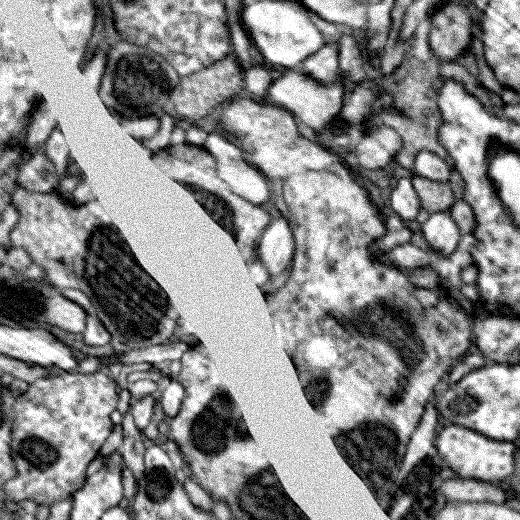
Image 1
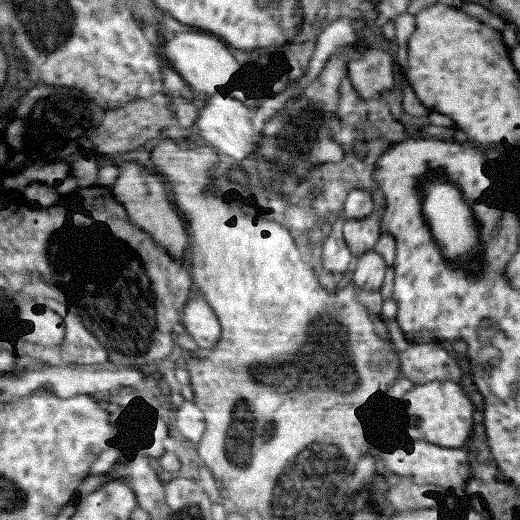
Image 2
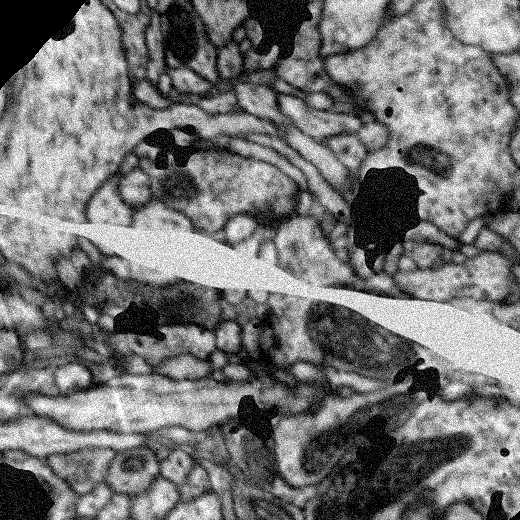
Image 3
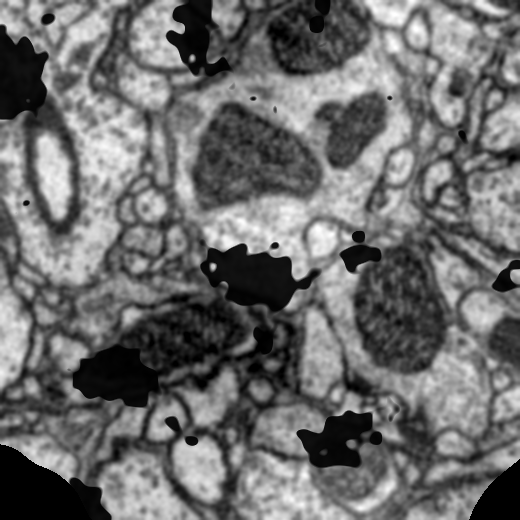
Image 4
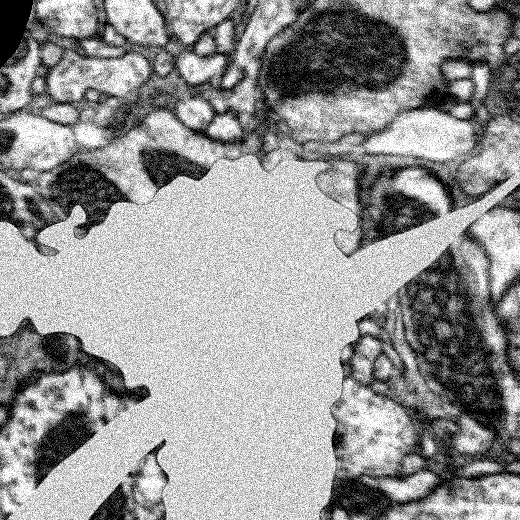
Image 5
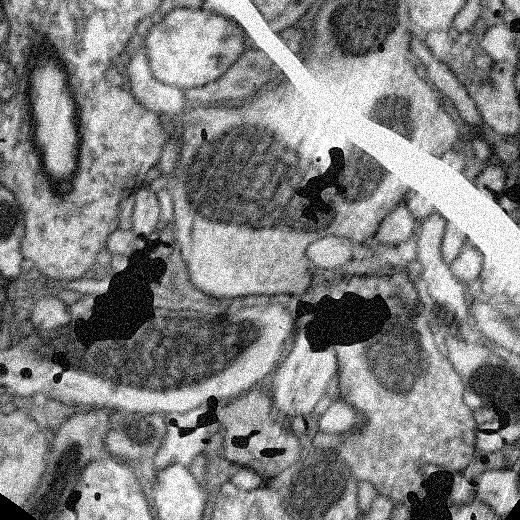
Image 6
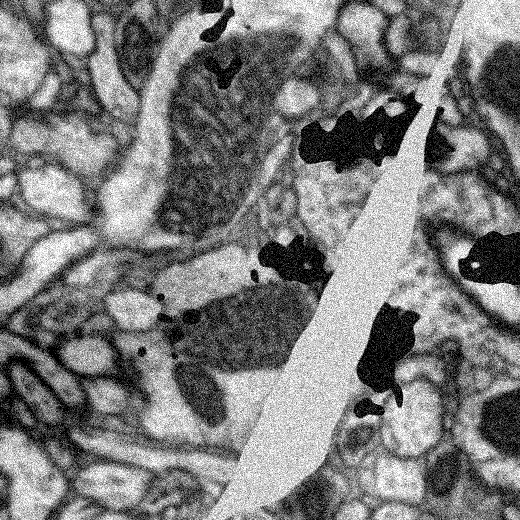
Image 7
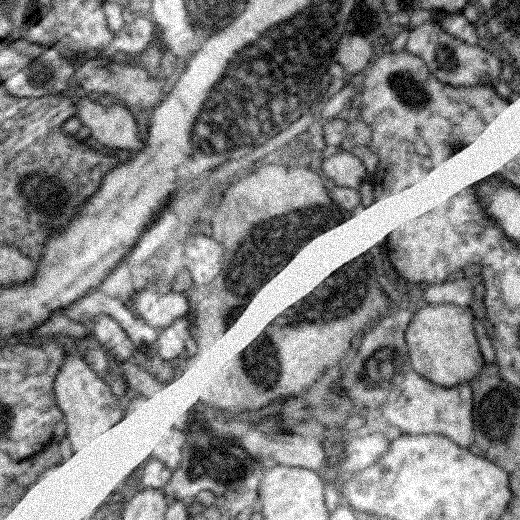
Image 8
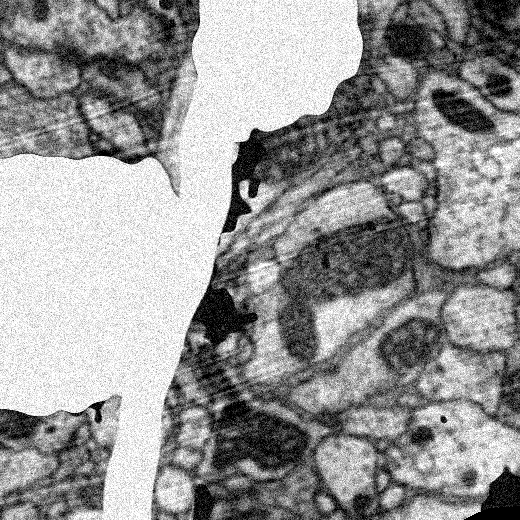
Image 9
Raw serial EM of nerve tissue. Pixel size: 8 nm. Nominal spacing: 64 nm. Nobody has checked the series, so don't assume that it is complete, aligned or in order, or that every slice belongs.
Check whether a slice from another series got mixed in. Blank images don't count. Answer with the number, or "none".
3

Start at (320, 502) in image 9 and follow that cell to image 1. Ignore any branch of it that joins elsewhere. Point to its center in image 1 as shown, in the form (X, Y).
(201, 498)

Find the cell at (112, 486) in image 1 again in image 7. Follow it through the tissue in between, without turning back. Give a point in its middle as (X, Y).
(34, 489)

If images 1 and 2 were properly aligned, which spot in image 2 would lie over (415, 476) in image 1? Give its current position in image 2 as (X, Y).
(365, 488)

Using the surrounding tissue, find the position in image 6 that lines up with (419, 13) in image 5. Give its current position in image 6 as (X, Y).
(418, 418)

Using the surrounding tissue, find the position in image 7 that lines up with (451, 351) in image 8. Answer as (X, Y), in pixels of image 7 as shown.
(417, 424)

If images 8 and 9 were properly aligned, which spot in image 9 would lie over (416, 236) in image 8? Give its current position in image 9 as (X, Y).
(462, 221)

